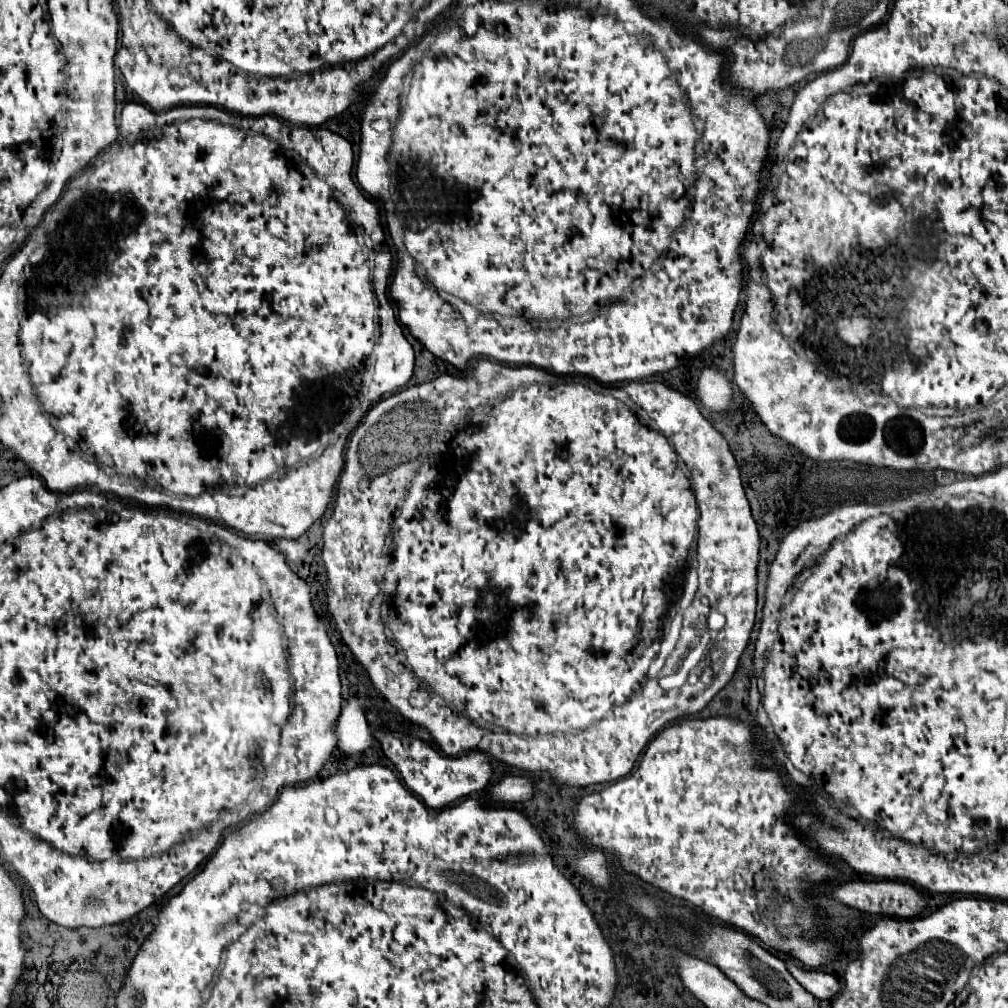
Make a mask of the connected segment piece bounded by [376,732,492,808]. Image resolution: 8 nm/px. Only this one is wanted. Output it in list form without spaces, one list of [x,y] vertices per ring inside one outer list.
[[[380,732],[376,734],[380,740],[383,753],[390,758],[390,762],[396,766],[396,770],[402,774],[402,780],[406,786],[418,794],[430,808],[444,808],[460,798],[466,798],[474,792],[480,792],[486,788],[490,780],[490,764],[484,754],[466,754],[466,756],[444,756],[424,744],[422,740],[407,736],[402,738],[392,732]]]

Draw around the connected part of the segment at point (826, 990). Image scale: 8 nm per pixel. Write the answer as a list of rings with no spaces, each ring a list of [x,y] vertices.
[[[786,960],[786,968],[796,978],[796,982],[818,1000],[832,998],[840,990],[840,984],[832,974],[826,974],[822,970],[806,970],[802,966],[796,966],[792,960]]]

